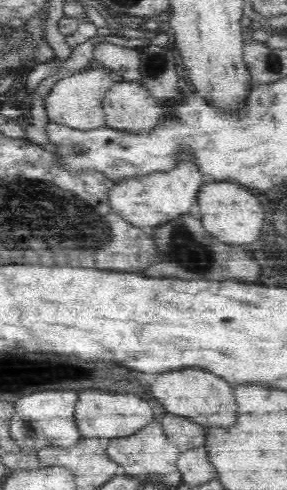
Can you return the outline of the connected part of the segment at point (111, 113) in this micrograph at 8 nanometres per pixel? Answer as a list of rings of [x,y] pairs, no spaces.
[[[118,79],[103,97],[105,127],[135,136],[150,135],[161,124],[164,111],[165,108],[155,103],[139,81]]]

